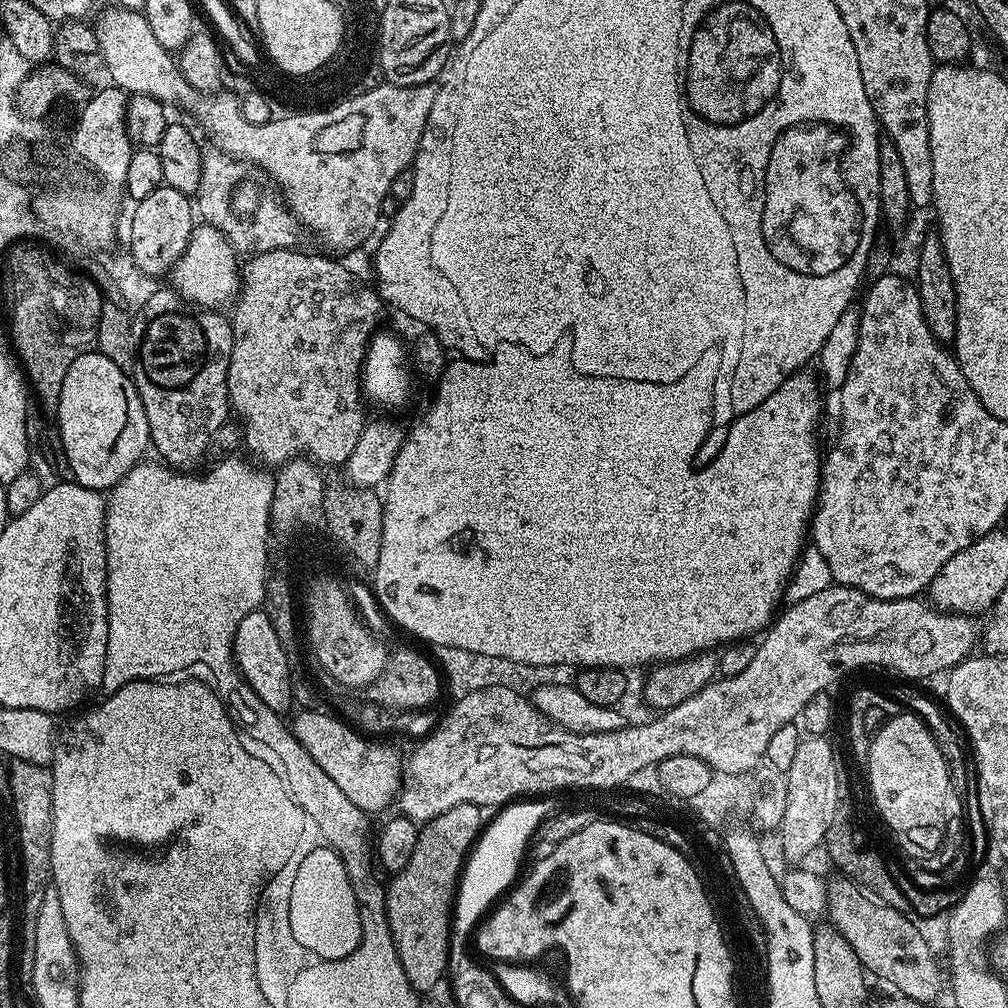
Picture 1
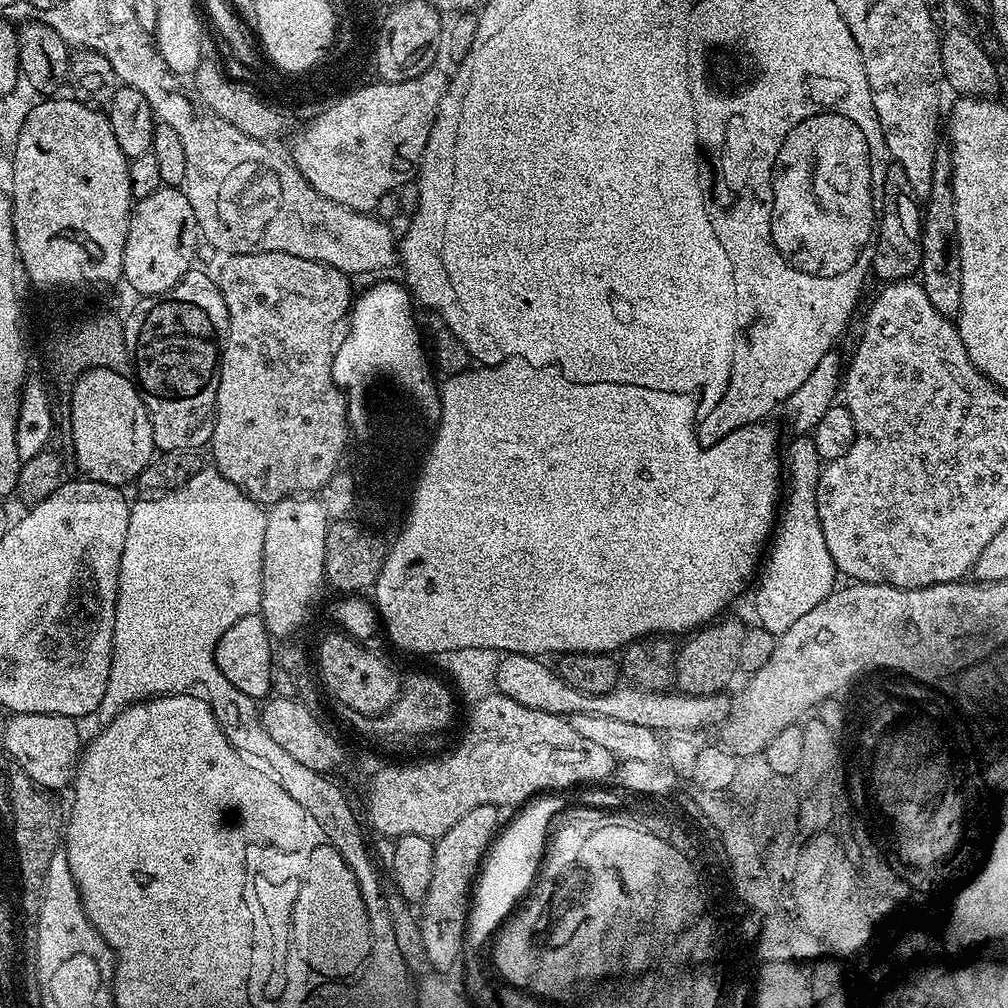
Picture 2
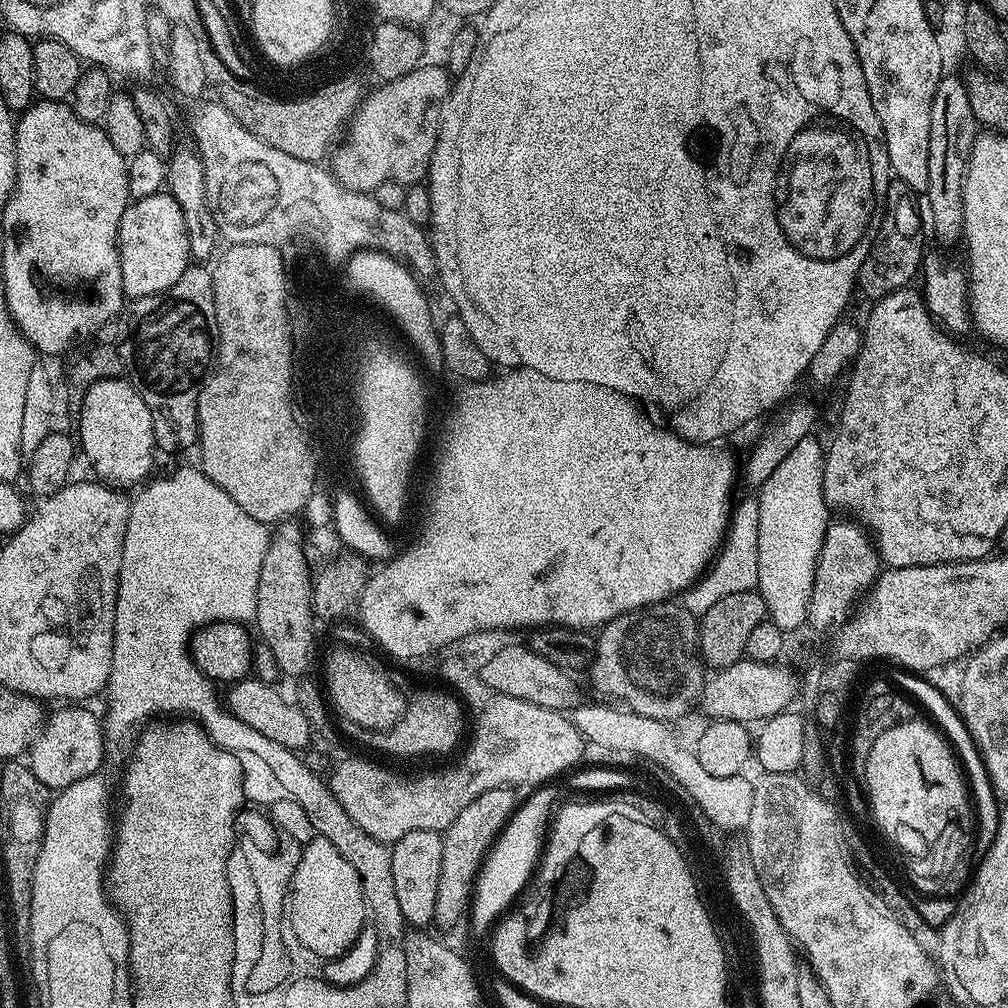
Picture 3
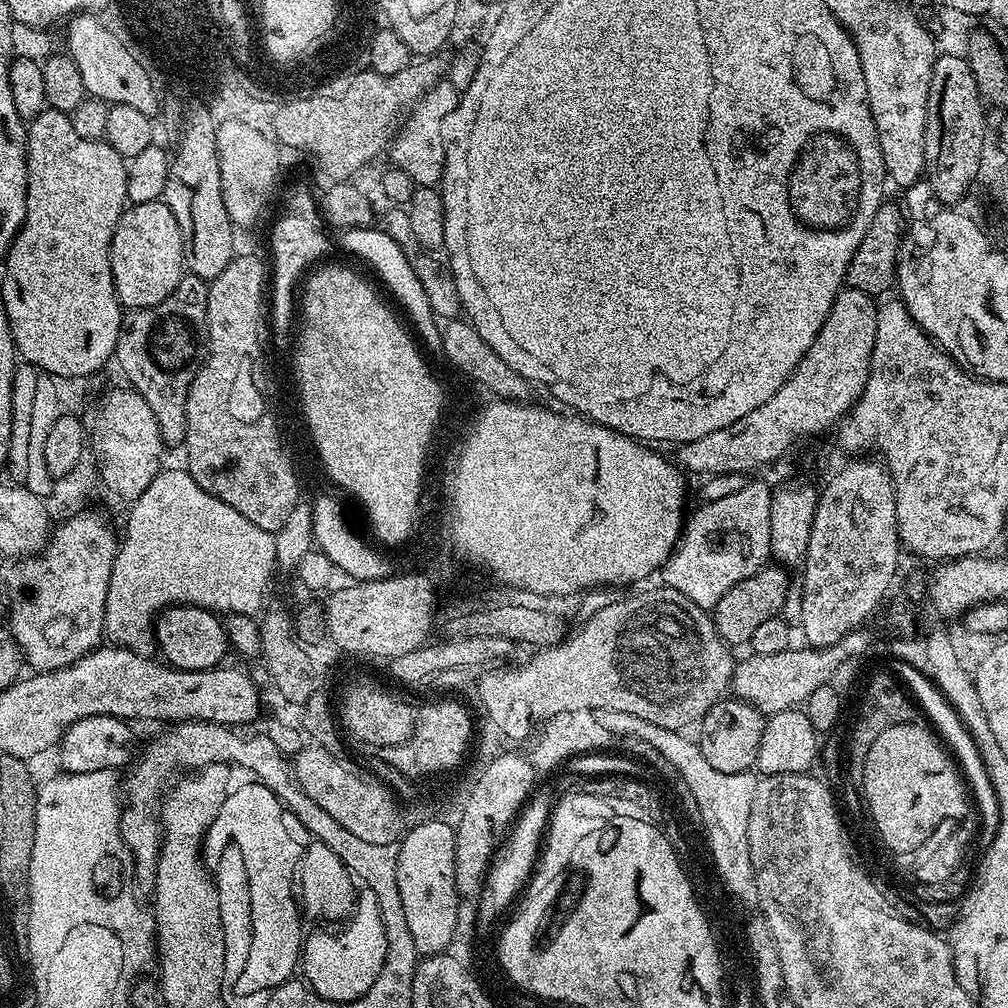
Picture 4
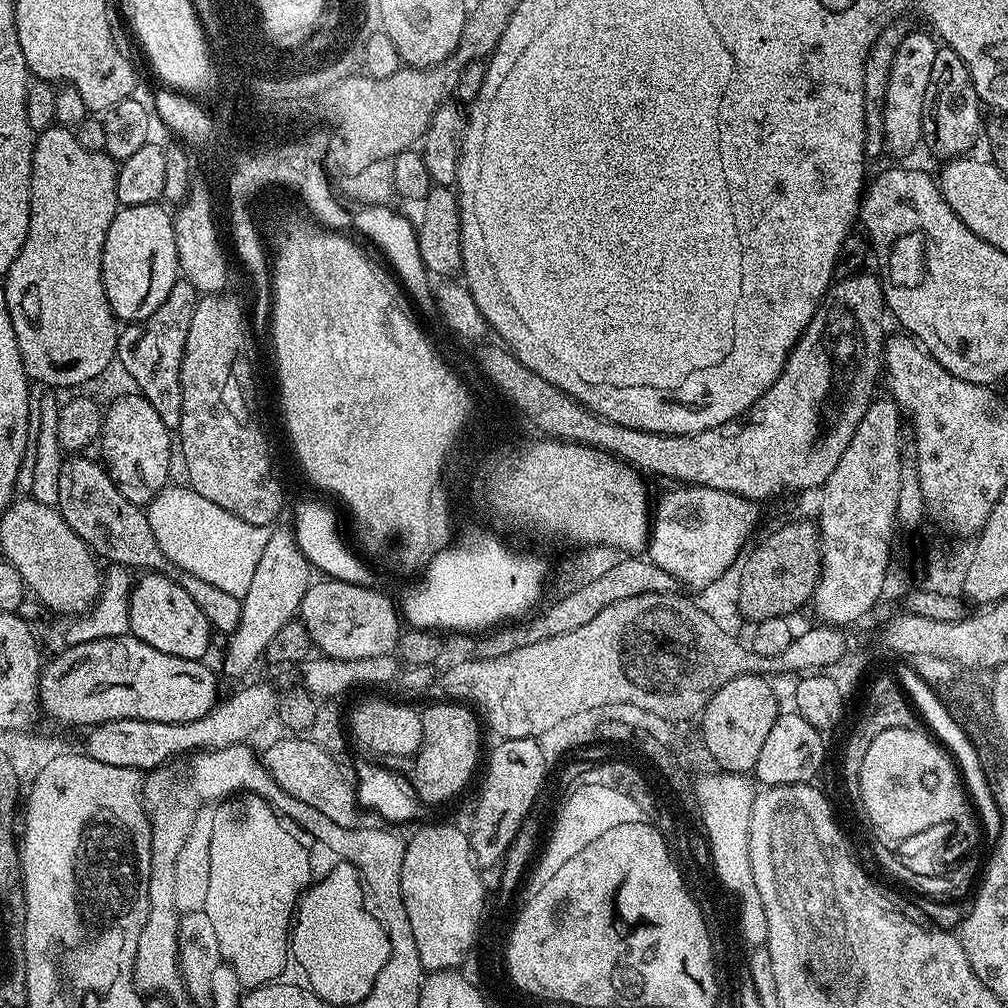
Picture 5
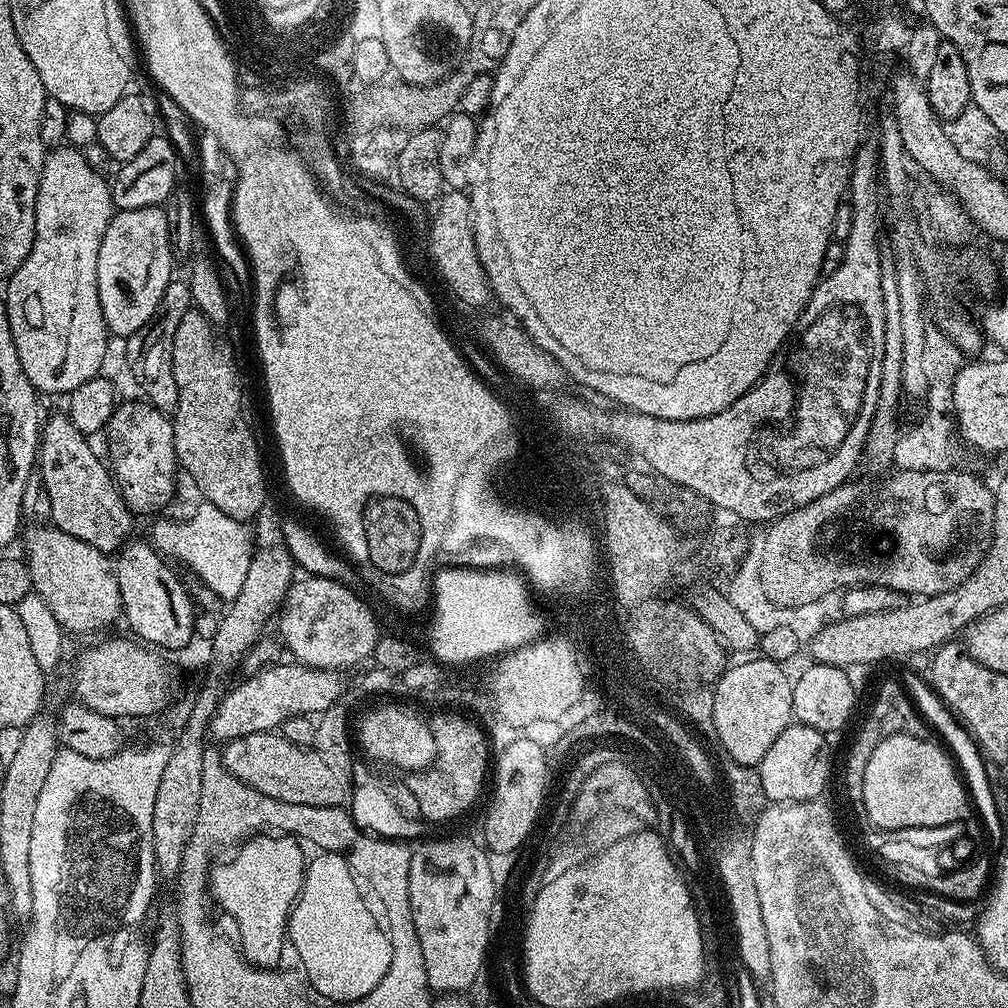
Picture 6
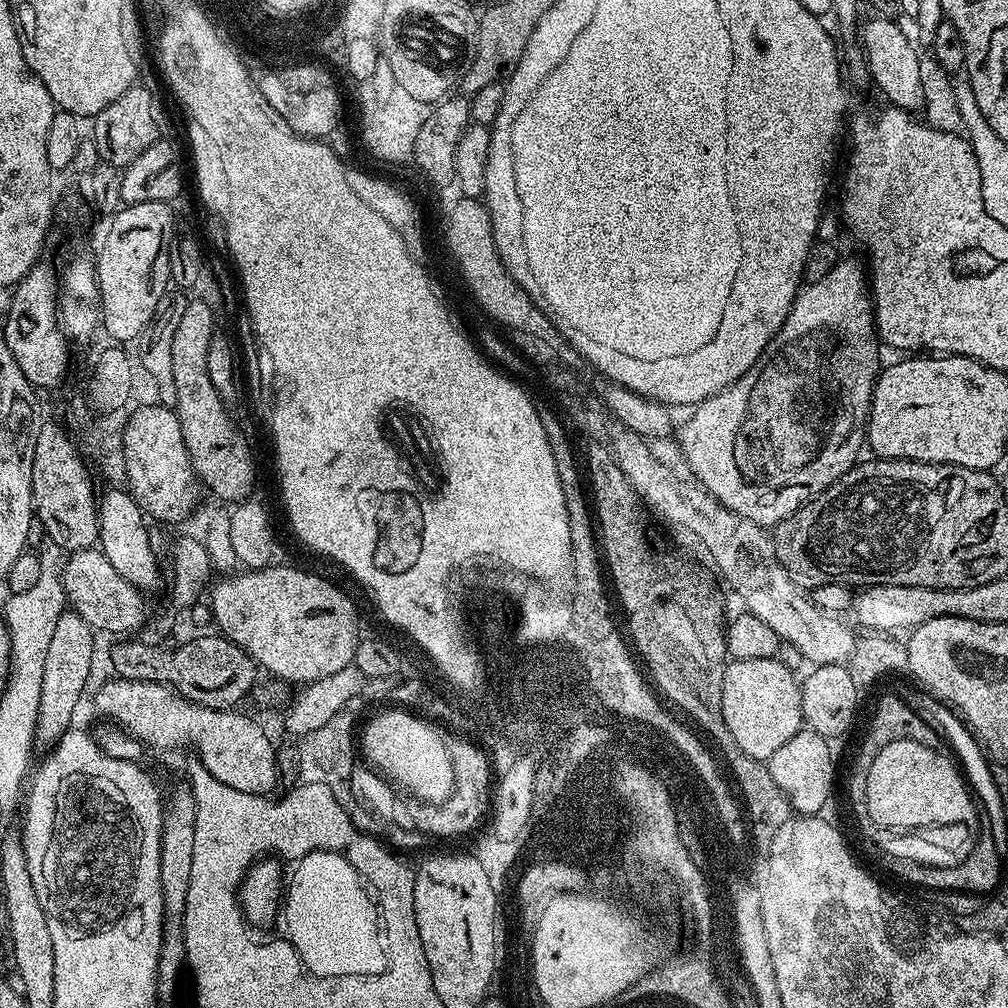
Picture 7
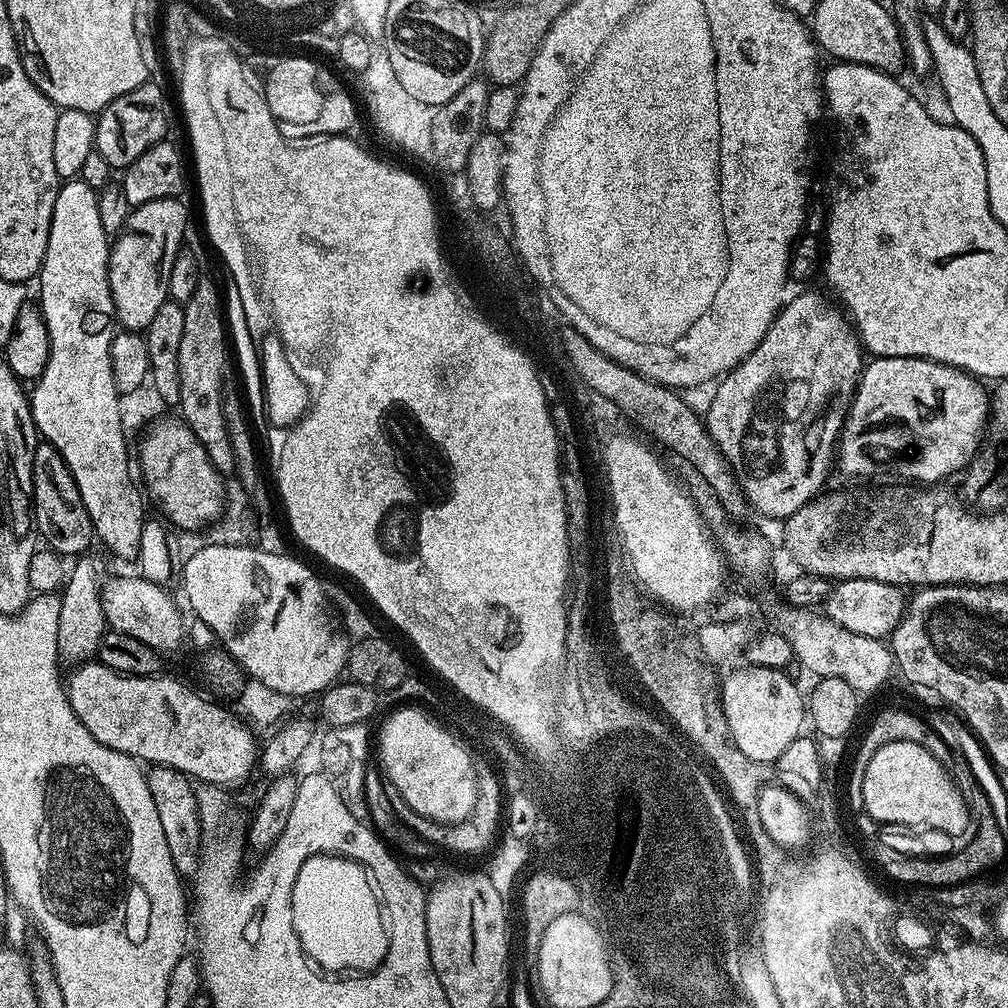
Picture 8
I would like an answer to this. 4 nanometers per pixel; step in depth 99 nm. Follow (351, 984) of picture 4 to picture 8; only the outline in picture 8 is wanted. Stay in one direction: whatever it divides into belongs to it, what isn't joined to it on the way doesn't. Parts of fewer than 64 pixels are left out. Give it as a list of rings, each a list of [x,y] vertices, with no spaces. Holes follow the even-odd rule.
[[[320,855],[306,858],[306,862],[302,862],[302,870],[298,870],[298,878],[294,878],[292,917],[304,954],[313,965],[332,974],[367,974],[373,968],[379,968],[380,952],[384,952],[386,938],[380,931],[371,892],[368,891],[360,870],[352,868],[352,864],[344,864],[340,860],[324,860]]]

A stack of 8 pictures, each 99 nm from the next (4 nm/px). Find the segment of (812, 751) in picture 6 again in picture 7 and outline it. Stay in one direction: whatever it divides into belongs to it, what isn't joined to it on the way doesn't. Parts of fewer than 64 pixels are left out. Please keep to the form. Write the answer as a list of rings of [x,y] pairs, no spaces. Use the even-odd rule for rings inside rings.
[[[804,726],[794,734],[794,738],[790,738],[790,742],[784,743],[779,750],[774,750],[772,757],[766,762],[774,786],[801,816],[823,813],[824,803],[832,796],[832,786],[836,779],[831,775],[828,760],[834,755],[834,749],[828,744],[831,743],[825,737]]]

